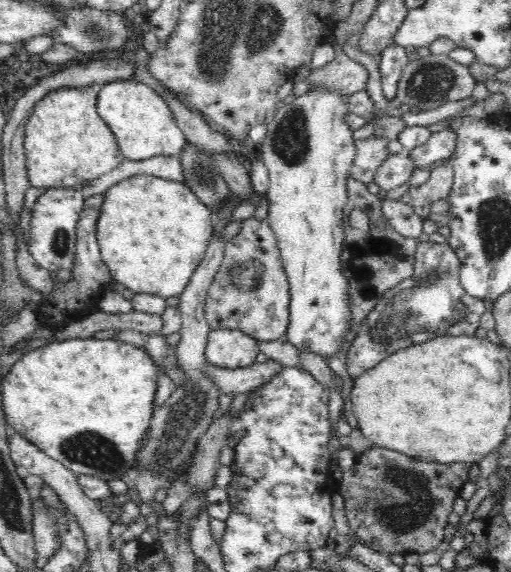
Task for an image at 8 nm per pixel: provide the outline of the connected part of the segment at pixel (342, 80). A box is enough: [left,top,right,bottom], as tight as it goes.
[306,49,368,95]

